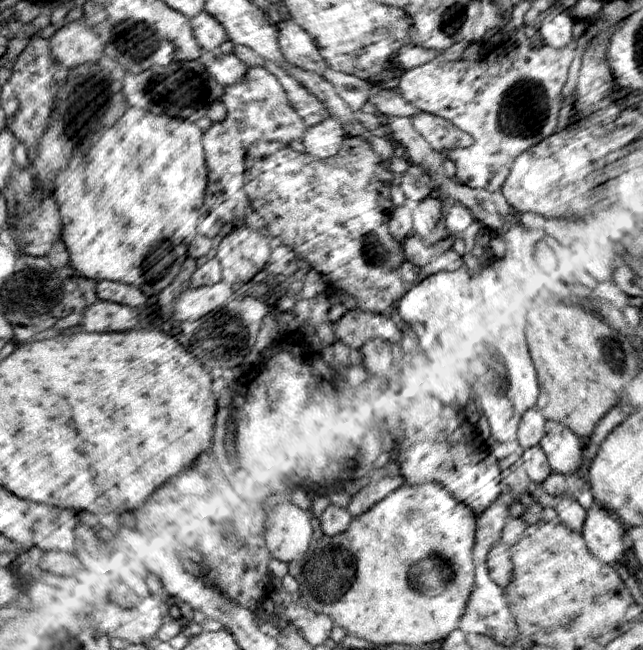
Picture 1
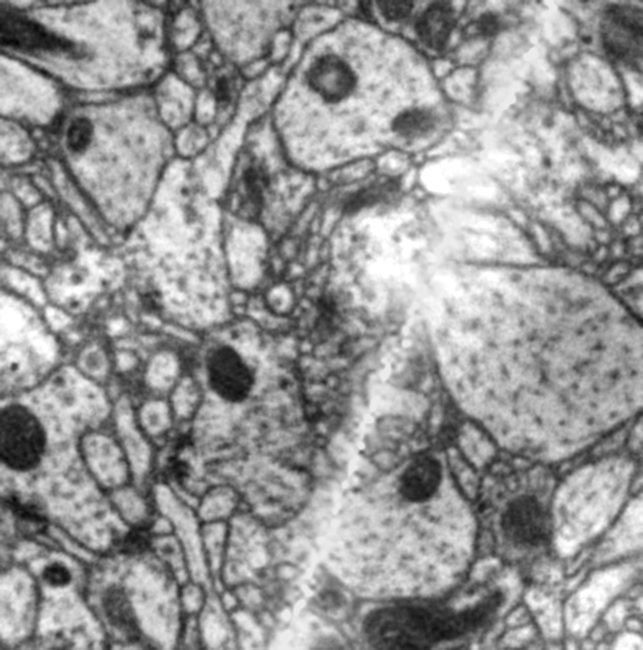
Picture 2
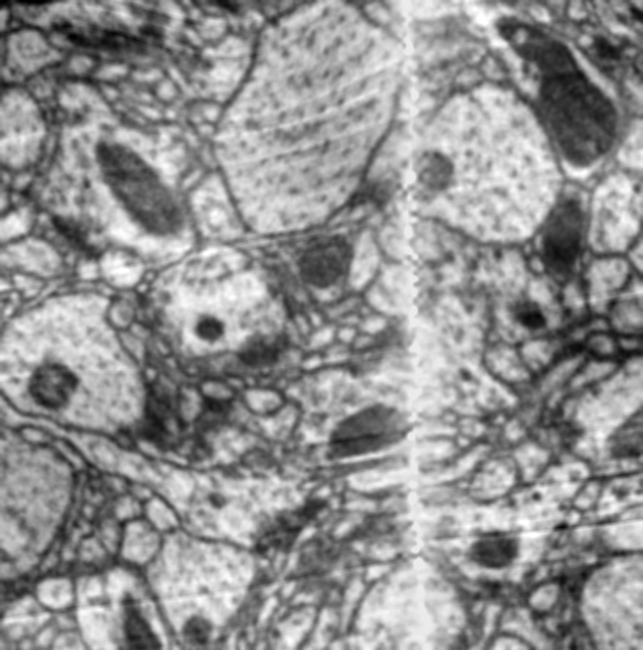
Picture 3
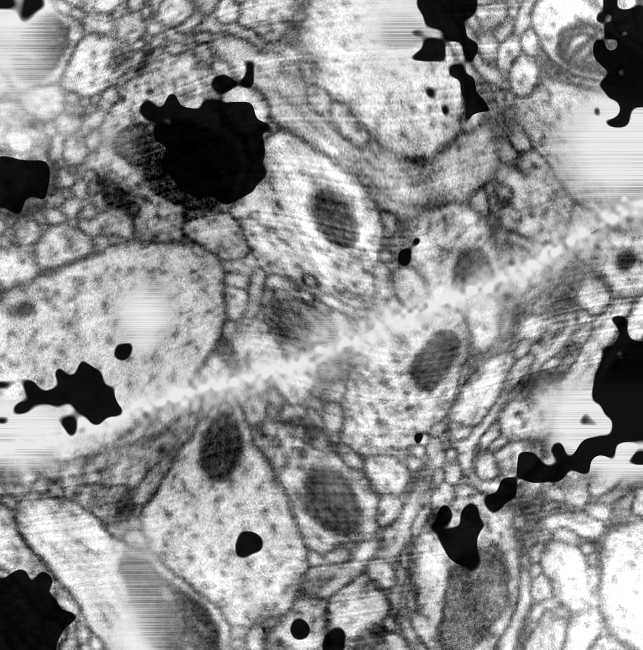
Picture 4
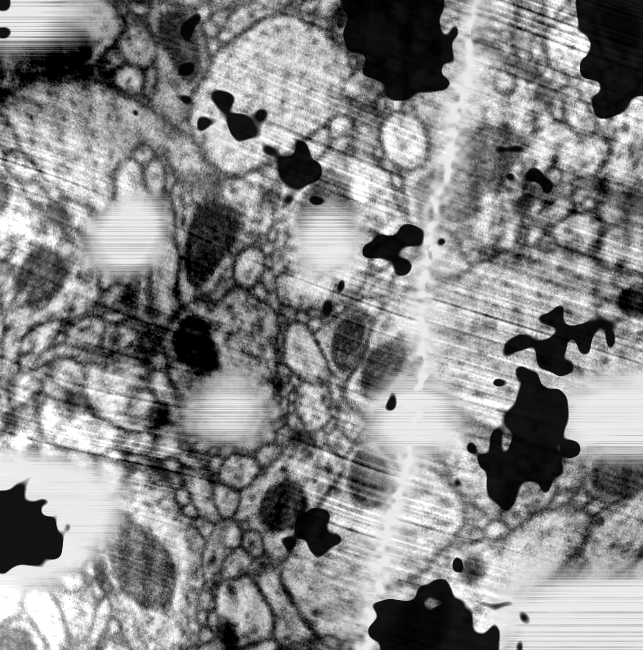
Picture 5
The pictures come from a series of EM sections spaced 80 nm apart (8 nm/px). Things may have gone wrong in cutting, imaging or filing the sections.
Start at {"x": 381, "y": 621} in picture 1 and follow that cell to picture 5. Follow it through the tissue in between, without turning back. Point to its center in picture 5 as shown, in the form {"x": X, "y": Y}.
{"x": 267, "y": 92}

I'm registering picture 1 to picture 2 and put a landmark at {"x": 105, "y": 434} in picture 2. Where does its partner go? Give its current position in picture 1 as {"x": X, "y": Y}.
{"x": 453, "y": 154}

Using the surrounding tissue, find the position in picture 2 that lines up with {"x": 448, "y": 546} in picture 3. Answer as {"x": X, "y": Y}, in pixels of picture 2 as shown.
{"x": 31, "y": 397}

